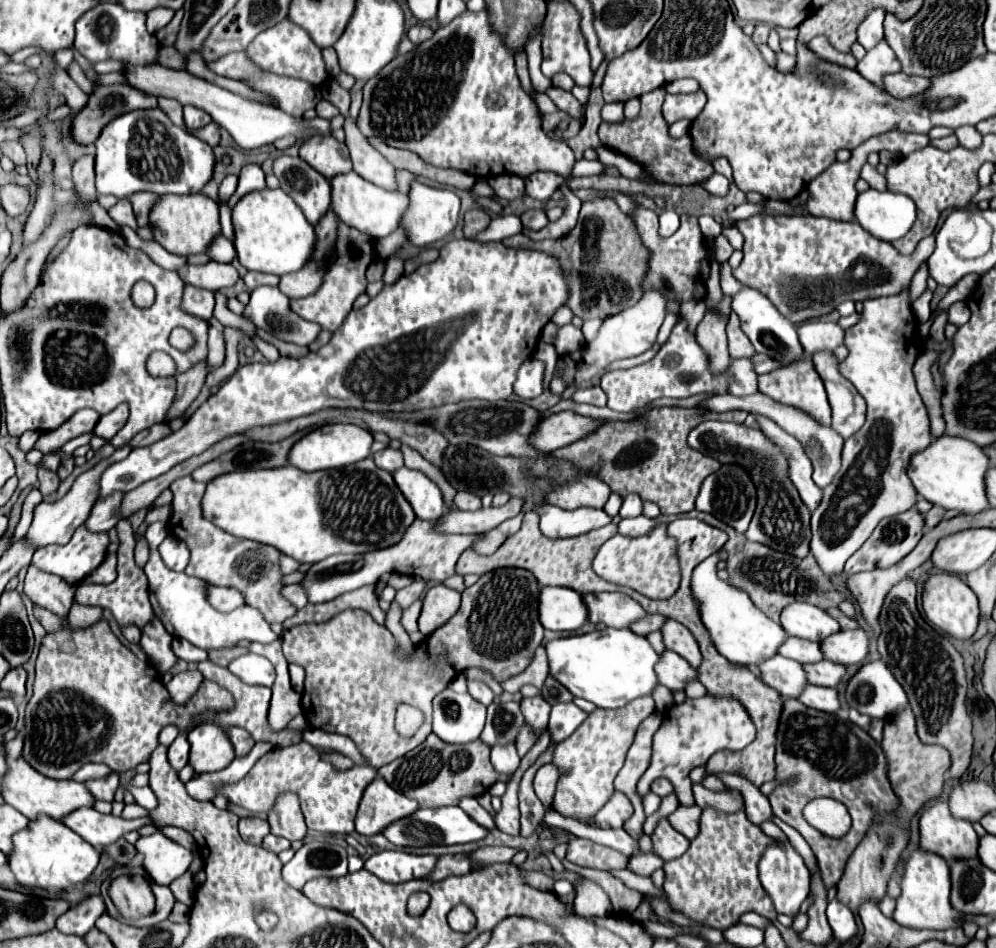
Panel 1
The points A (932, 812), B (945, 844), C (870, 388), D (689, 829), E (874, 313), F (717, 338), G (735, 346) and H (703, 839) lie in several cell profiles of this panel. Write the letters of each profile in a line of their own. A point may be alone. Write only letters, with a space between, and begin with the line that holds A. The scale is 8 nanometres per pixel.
A B
C E
D
F
G
H

